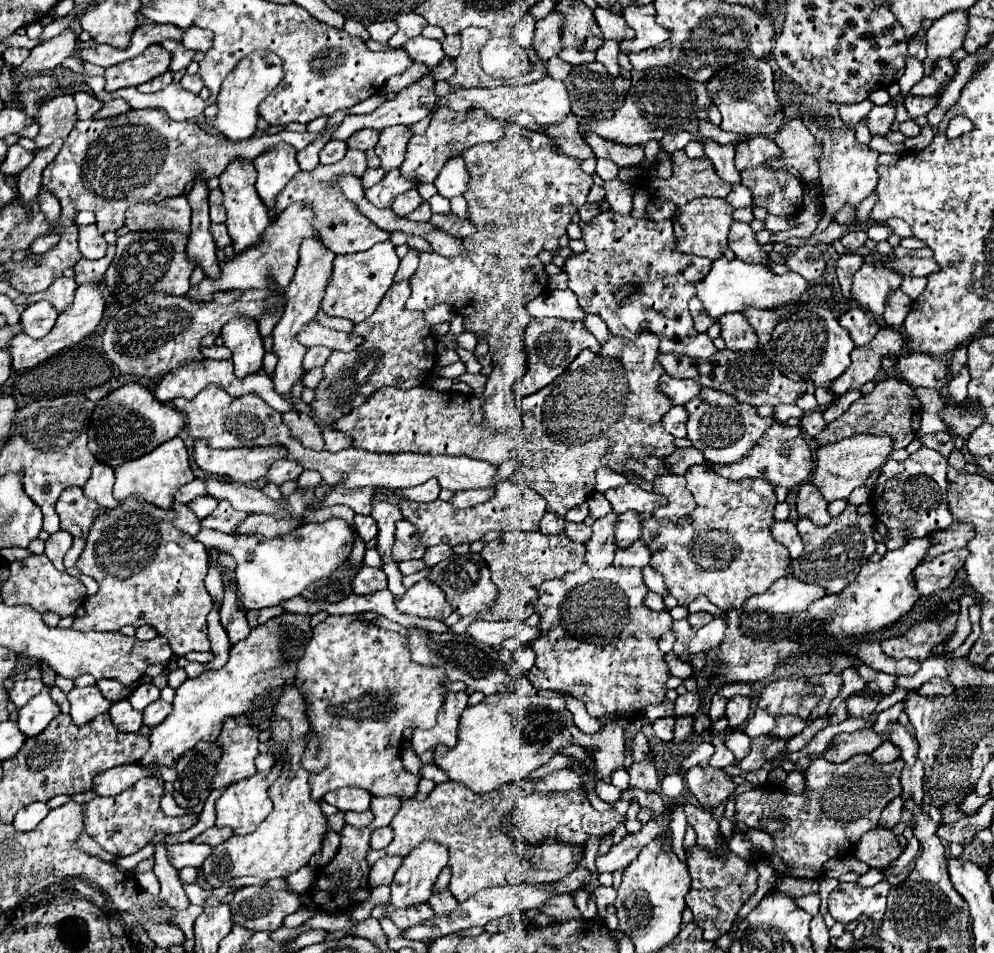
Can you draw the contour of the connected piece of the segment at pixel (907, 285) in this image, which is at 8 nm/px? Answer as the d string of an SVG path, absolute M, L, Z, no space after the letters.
M904 276L904 282L900 286L900 290L904 290L912 300L916 300L926 288L926 280L924 278L910 278L910 276Z

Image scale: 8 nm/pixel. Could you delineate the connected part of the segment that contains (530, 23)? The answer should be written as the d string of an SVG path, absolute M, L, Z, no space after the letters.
M526 12L524 16L522 16L522 20L518 22L513 28L512 37L530 56L536 56L536 50L532 48L532 36L534 36L534 28L536 26L536 18L530 14L530 12Z

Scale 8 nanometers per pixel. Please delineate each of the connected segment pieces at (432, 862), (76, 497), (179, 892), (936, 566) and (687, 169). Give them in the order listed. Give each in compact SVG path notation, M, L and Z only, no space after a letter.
M424 840L418 844L402 860L402 866L394 876L390 902L398 908L428 902L432 896L432 886L446 862L448 848L436 844L436 840Z
M66 488L62 490L58 502L56 502L56 514L60 518L60 528L70 532L74 536L74 546L66 554L66 560L72 560L72 566L76 562L78 552L82 552L86 544L86 536L90 530L90 524L96 518L98 504L82 494L82 488Z
M156 832L156 836L152 838L152 844L156 848L154 852L154 874L160 882L160 900L164 906L168 908L188 908L190 902L184 894L184 888L182 888L182 882L178 878L178 870L172 868L172 864L168 862L168 856L166 856L166 846L164 846L164 838L166 838L166 832Z
M956 548L952 552L936 556L932 562L924 562L918 568L914 568L912 574L914 574L916 590L922 596L930 596L946 590L952 584L956 572L964 566L966 556L968 556L966 548Z
M684 150L672 154L674 174L670 180L652 180L644 184L652 196L672 200L676 206L684 206L698 196L716 196L726 198L730 194L730 184L718 178L712 162L704 158L688 158Z

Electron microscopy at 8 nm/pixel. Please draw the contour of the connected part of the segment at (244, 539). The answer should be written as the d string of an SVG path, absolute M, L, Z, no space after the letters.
M332 518L324 524L304 524L290 534L278 538L266 538L256 534L222 534L216 530L202 528L196 534L196 540L204 542L204 546L216 546L220 552L228 552L236 560L236 582L238 592L242 594L242 604L246 610L250 608L268 608L276 606L284 600L300 596L308 584L316 580L332 576L332 572L344 564L352 552L354 534L350 526Z

